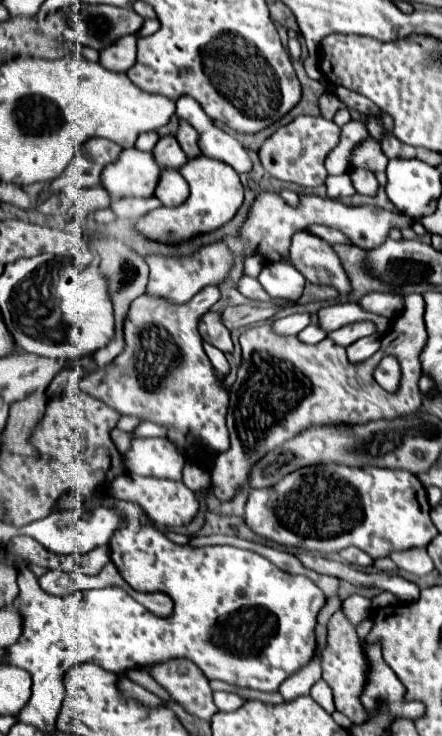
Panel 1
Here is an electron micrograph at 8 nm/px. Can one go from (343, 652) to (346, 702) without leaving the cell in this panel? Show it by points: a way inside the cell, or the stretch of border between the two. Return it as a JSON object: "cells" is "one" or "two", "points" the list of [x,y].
{"cells":"one","points":[[347,672],[343,690]]}

